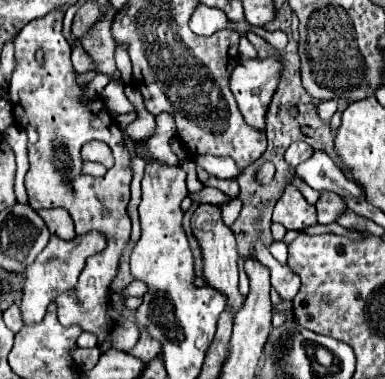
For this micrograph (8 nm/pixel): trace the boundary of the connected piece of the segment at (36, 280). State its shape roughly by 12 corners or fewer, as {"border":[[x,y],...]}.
{"border":[[107,236],[49,238],[25,268],[21,314],[41,322],[47,306],[77,284]]}

